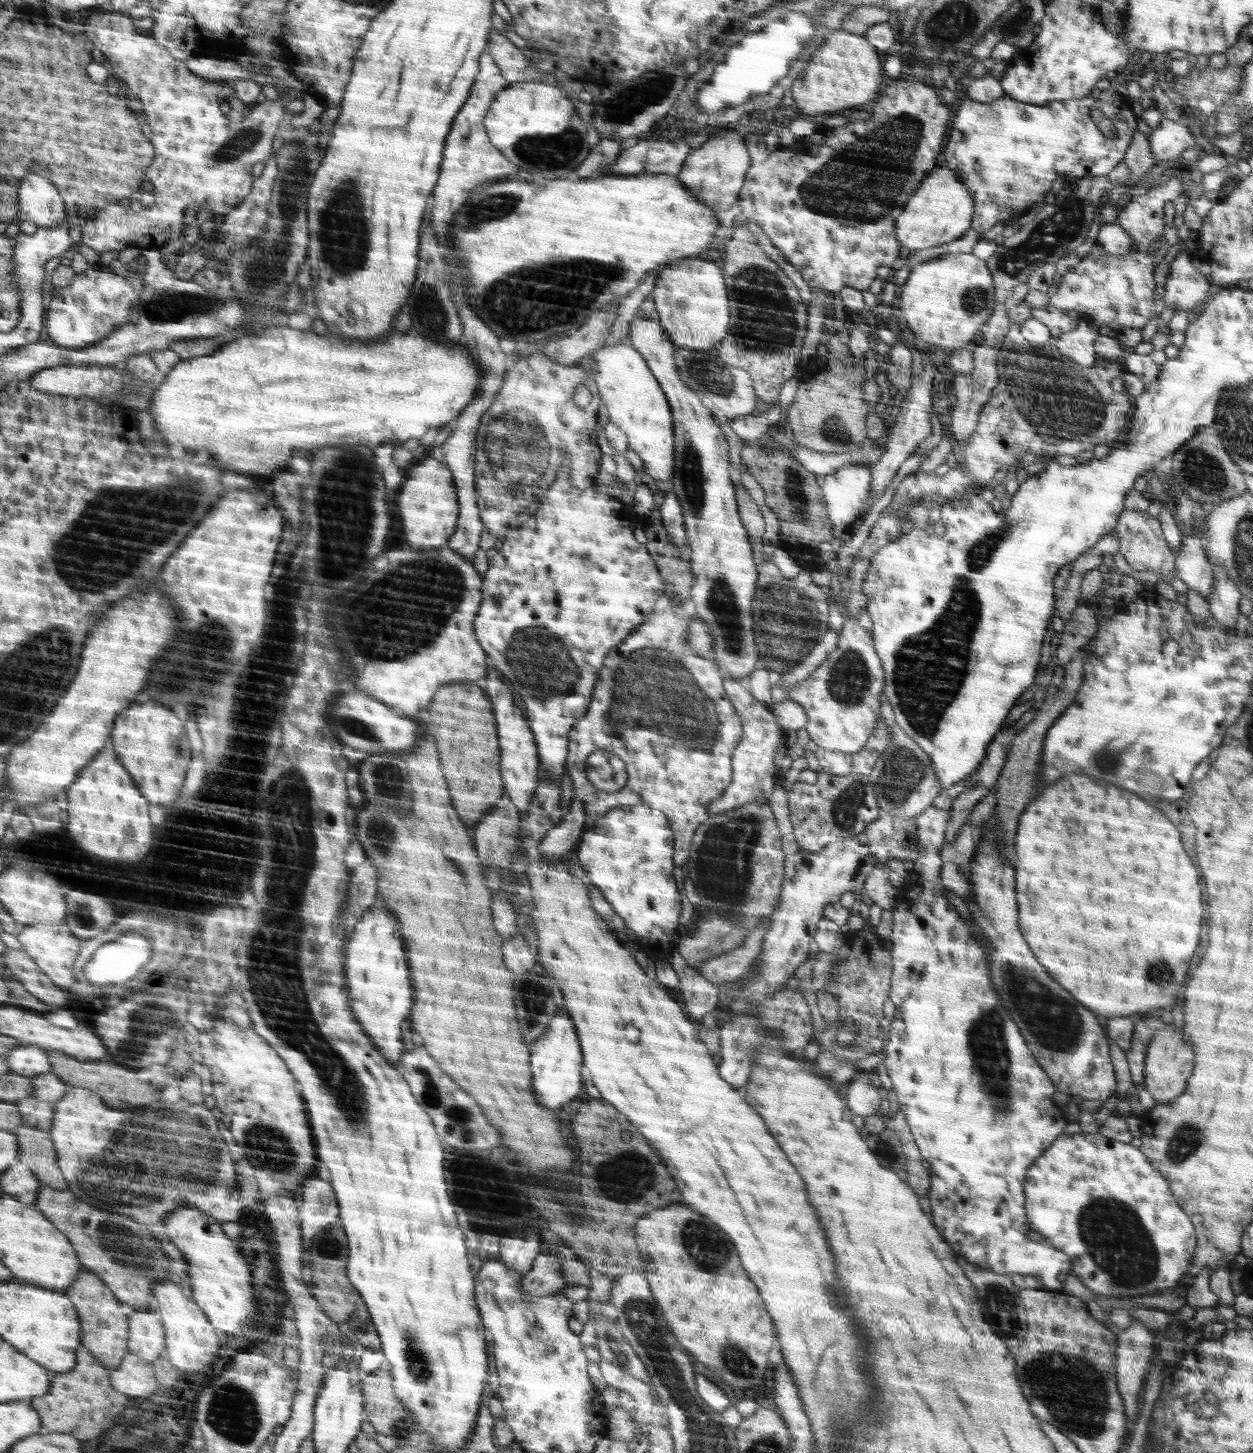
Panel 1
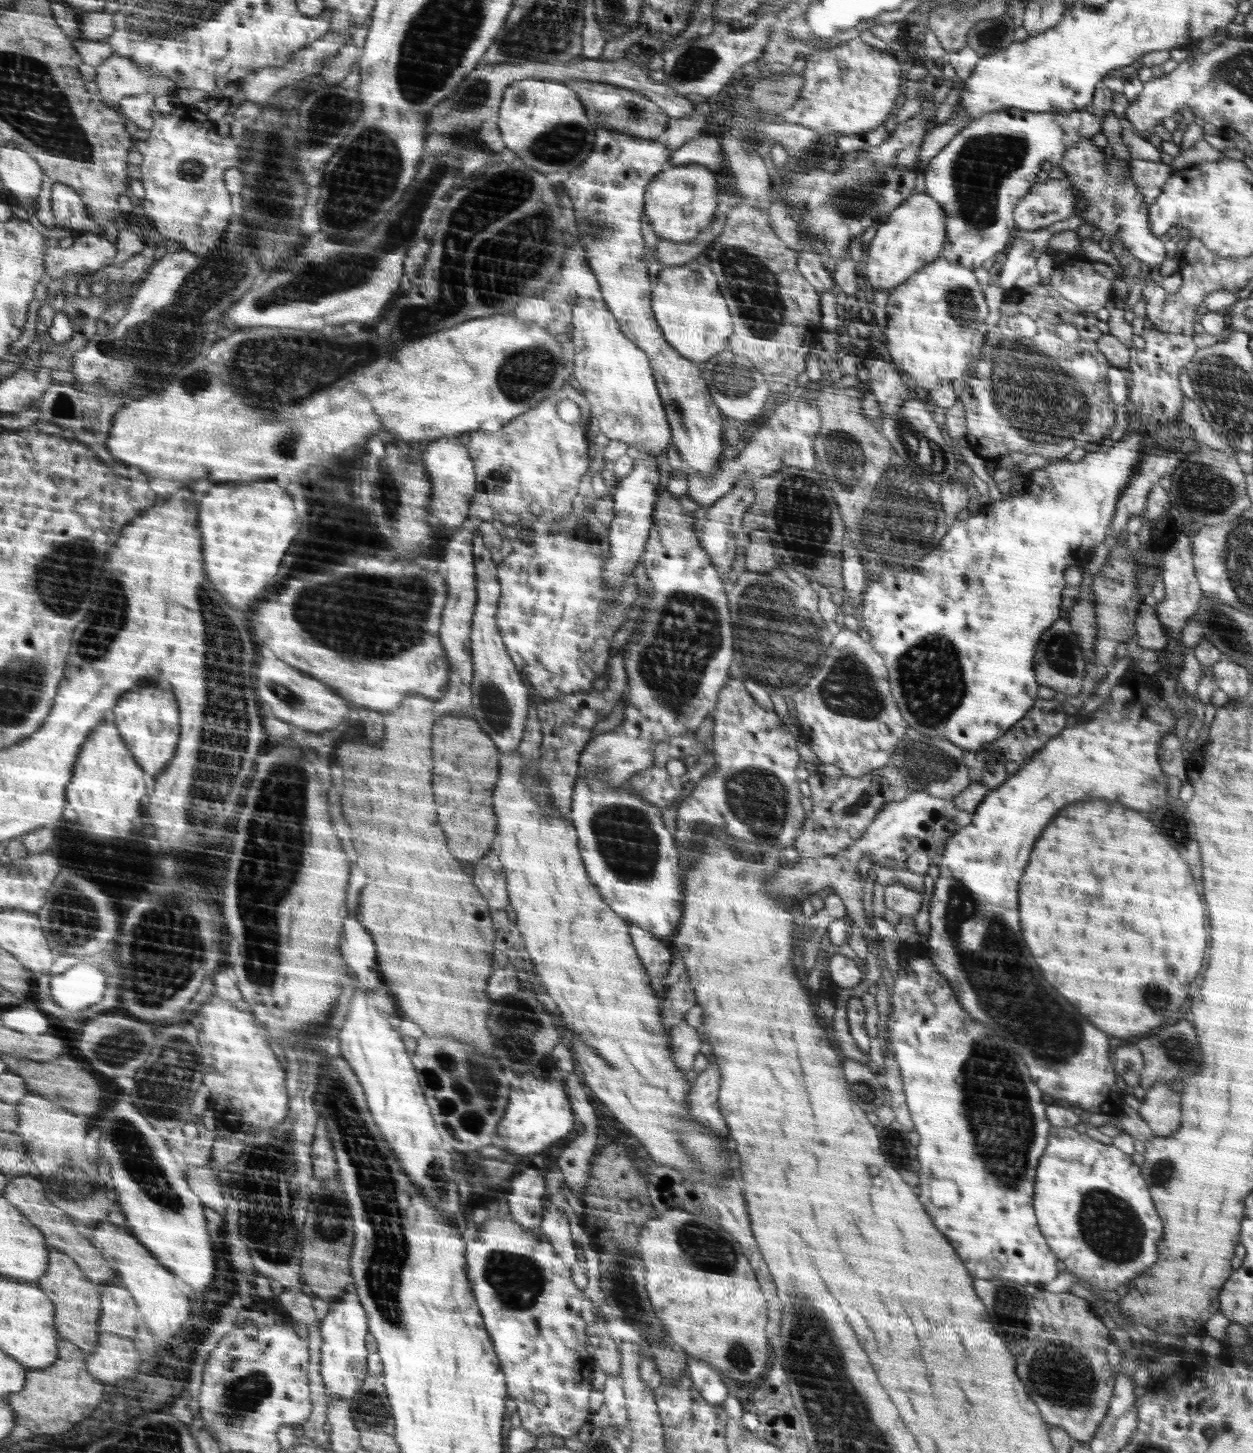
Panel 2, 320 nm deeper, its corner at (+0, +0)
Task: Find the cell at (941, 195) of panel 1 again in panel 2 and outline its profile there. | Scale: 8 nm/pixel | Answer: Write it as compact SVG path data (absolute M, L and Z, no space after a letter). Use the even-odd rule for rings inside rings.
M920 190L904 201L884 220L876 235L865 248L862 274L874 292L892 293L906 283L916 272L941 257L946 242L946 213L930 194Z

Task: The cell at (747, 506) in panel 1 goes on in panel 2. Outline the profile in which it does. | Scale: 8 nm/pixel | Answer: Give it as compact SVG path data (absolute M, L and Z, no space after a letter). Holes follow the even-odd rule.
M765 530L749 532L750 544L746 548L746 568L752 572L770 572L776 567L774 550Z

